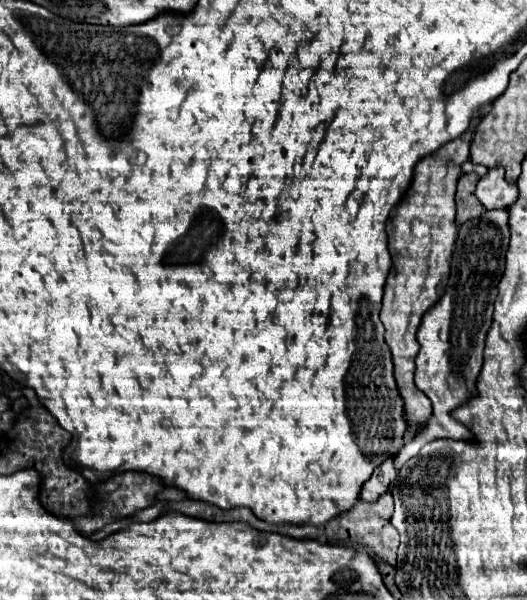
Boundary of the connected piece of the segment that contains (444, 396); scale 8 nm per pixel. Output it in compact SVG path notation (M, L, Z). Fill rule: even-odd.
M484 211L480 217L466 221L458 229L446 291L440 301L424 313L418 327L420 353L416 357L416 387L426 393L426 397L432 401L434 411L426 427L418 431L414 439L406 443L397 454L394 465L398 469L432 439L470 437L468 429L454 417L450 417L450 411L476 393L474 381L482 369L484 339L492 323L492 305L498 293L498 281L504 271L508 241L508 211Z

